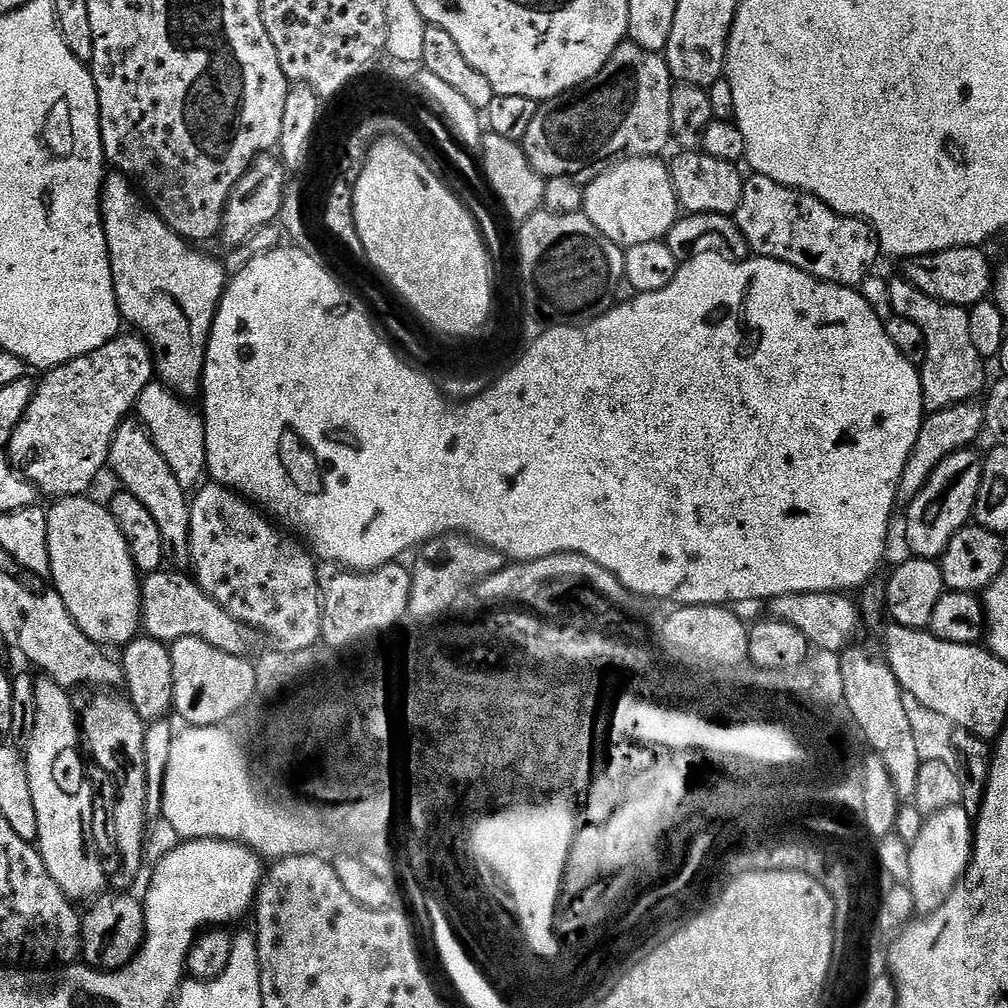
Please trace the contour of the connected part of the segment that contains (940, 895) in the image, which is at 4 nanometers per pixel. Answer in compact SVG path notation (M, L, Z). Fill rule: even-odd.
M963 806L938 810L925 819L922 834L914 838L908 849L910 878L907 885L913 892L917 913L927 914L938 910L938 906L942 906L946 898L950 898L954 886L962 879L972 861L973 847L974 820L966 814Z

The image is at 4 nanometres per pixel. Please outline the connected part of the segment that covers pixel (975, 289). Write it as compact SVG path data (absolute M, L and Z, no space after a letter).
M983 247L951 248L934 254L910 256L903 261L903 279L908 280L922 294L943 304L959 308L973 308L978 302L989 299L994 283L994 264L988 261Z

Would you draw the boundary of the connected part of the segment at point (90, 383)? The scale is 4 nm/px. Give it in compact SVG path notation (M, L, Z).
M121 334L90 354L49 368L38 380L30 406L26 406L26 414L22 414L22 422L18 422L10 438L6 455L13 467L45 497L83 496L89 491L87 488L95 482L96 475L105 471L114 434L129 419L142 390L153 383L154 365L148 341L139 334L128 335L132 336Z

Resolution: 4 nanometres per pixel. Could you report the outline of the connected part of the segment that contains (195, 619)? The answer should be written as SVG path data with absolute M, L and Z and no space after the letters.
M180 570L149 572L140 590L142 628L153 640L173 642L198 638L226 654L243 657L245 625L239 624L225 608L218 606L196 585L191 575Z

